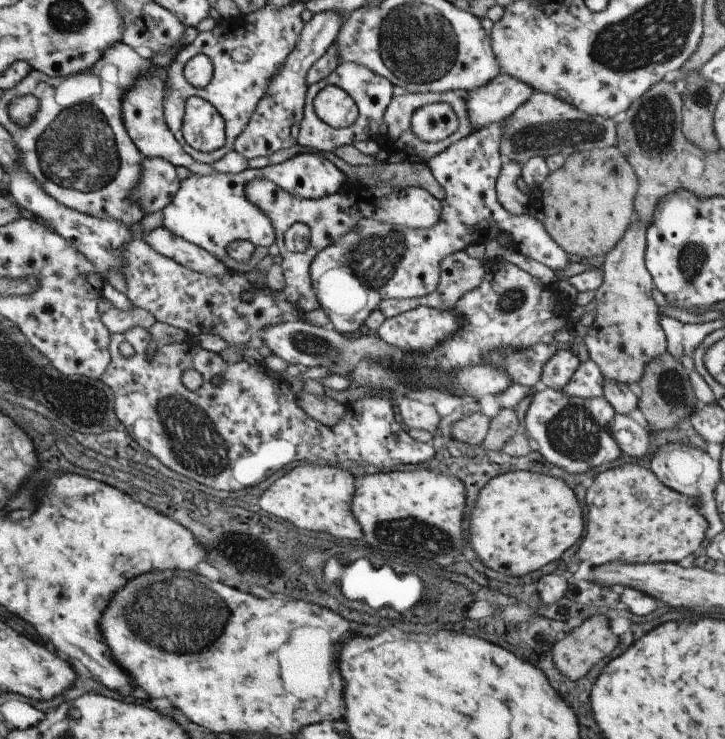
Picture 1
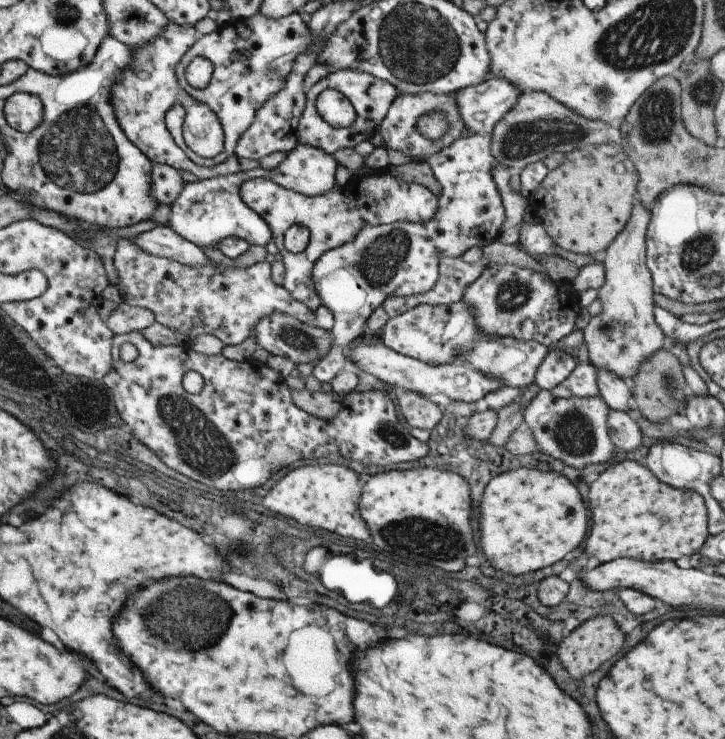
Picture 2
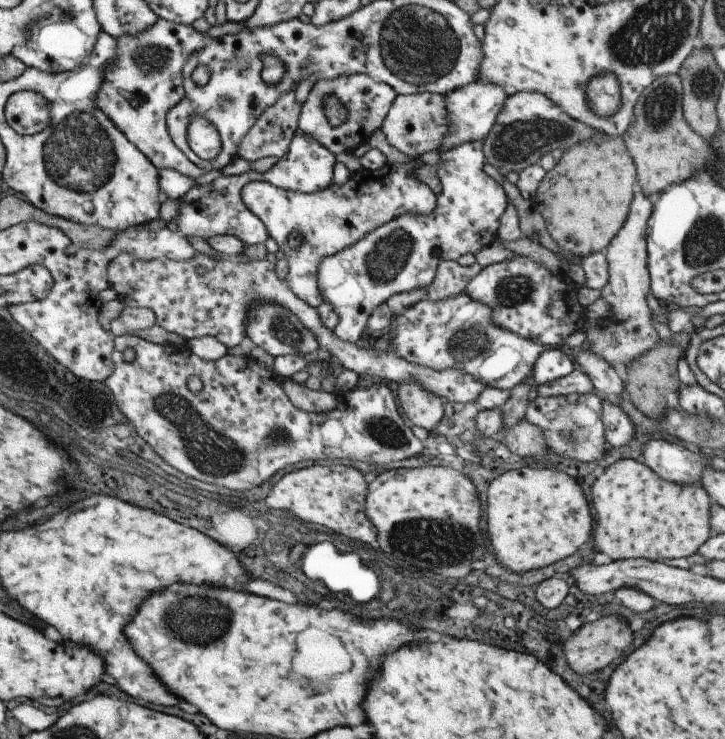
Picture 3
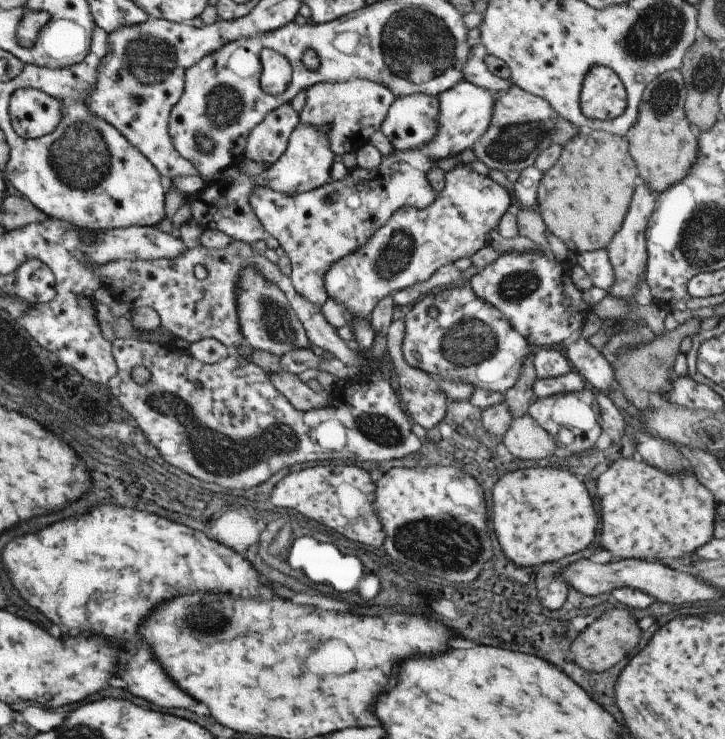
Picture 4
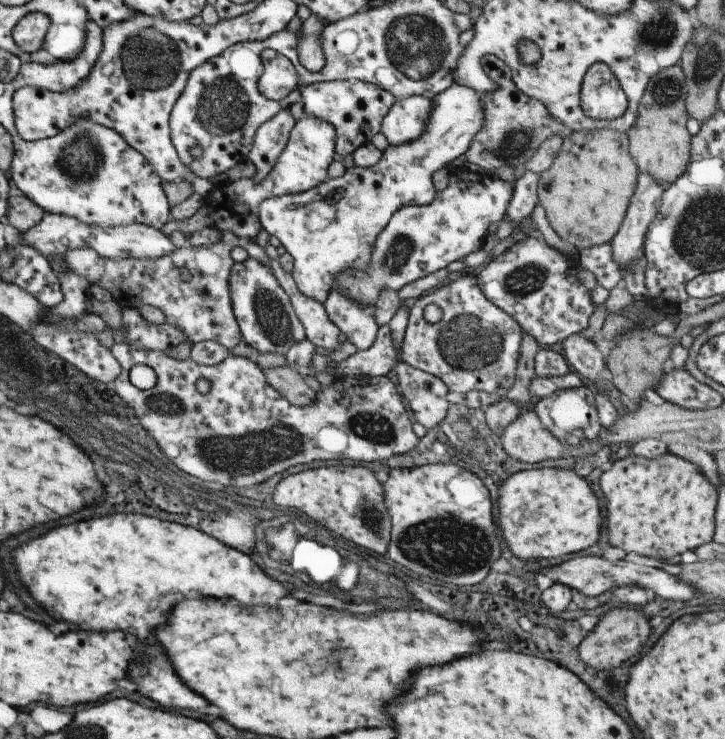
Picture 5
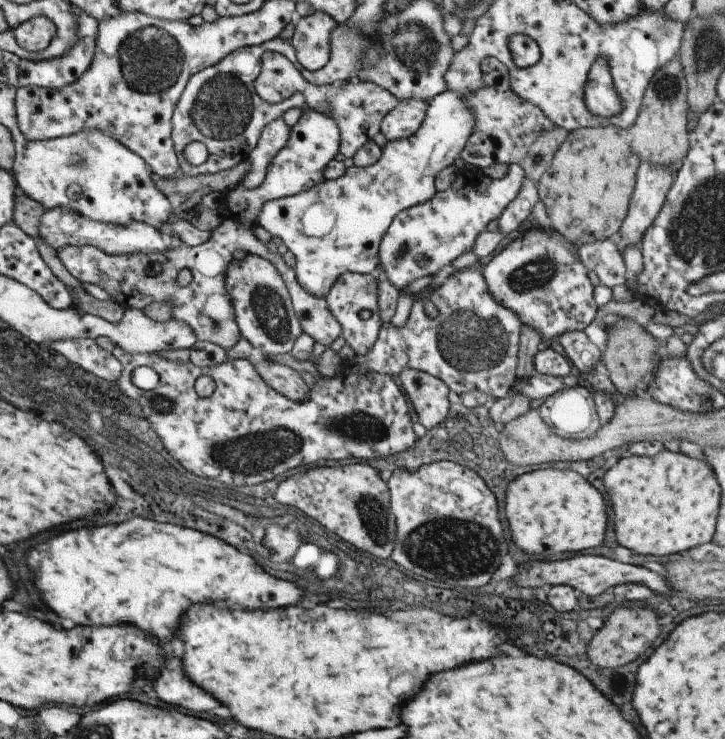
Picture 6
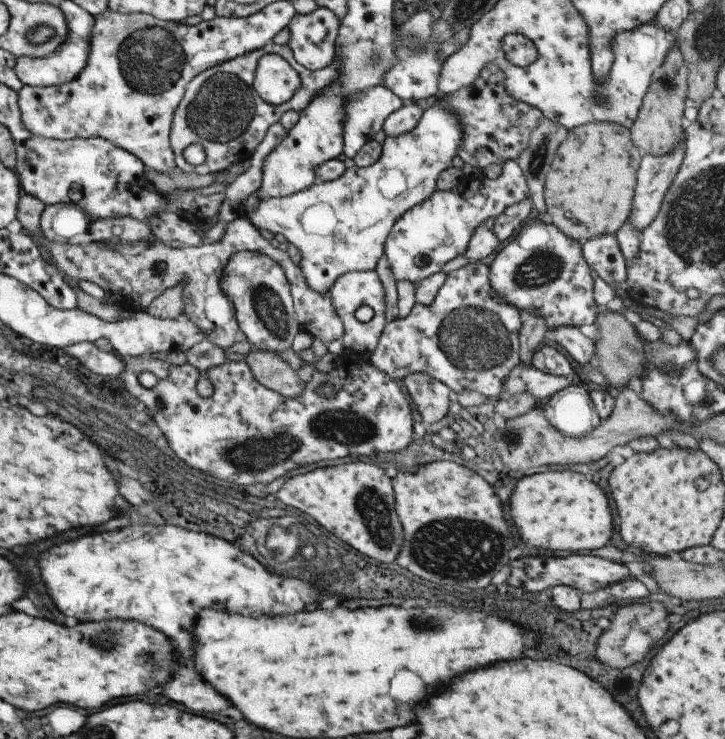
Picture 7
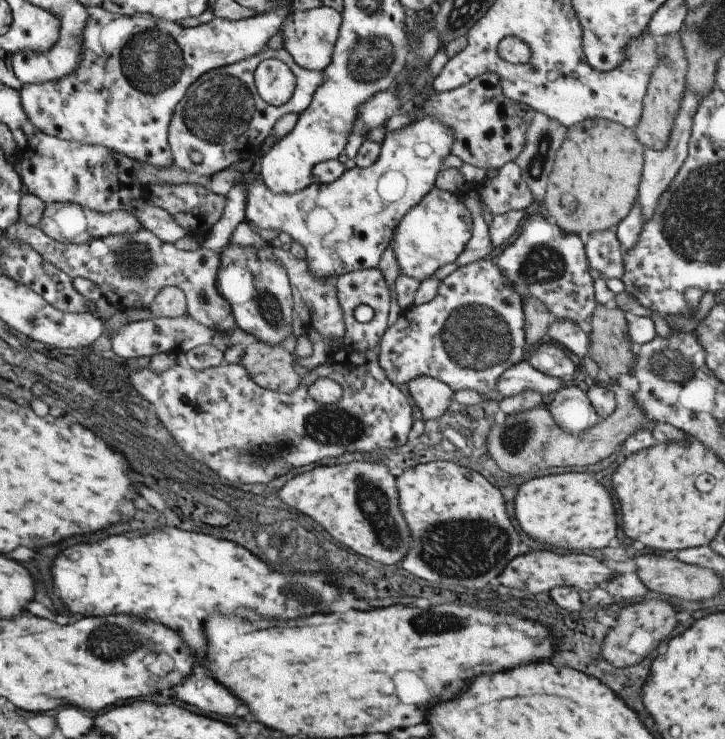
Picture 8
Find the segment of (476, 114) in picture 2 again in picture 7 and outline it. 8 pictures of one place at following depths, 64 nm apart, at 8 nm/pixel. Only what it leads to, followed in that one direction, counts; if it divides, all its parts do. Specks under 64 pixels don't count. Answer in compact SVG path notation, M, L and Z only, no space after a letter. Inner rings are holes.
M435 96L429 104L425 104L423 116L417 126L409 130L409 134L401 134L397 138L385 138L381 156L369 168L347 168L333 182L315 182L303 192L285 196L285 198L265 198L251 212L249 222L259 230L265 228L273 234L281 234L289 246L295 246L301 254L299 270L305 278L305 284L315 294L327 294L337 278L349 272L373 272L377 268L379 258L383 256L385 238L401 214L411 210L413 206L421 206L435 190L437 176L451 166L451 160L457 156L457 150L463 142L463 124L457 114L447 108L445 96Z

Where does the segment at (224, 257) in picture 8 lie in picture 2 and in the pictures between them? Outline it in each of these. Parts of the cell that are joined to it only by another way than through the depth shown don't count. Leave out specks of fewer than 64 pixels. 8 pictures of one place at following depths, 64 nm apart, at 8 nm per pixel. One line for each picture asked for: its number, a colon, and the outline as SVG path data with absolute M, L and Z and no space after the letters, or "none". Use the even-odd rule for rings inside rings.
2: M271 314L269 318L263 318L255 326L255 340L259 348L265 348L273 356L283 356L291 360L293 364L317 364L329 354L329 348L333 346L333 334L323 328L313 328L311 324L303 324L297 318L285 316L285 314Z
3: M265 304L265 306L257 306L257 308L249 310L245 330L247 330L247 338L257 348L267 352L271 358L275 358L275 356L301 356L305 360L311 360L311 358L315 358L315 354L319 350L319 342L313 336L313 332L307 330L293 314L289 314L285 308L281 308L277 304Z
4: M247 268L241 272L237 286L237 318L241 324L241 336L253 346L253 350L269 352L275 356L283 356L289 350L311 350L311 342L293 308L285 300L285 294L269 284L257 270Z
5: M247 258L241 264L233 264L229 274L229 292L233 302L233 314L243 336L243 342L249 344L259 354L283 354L289 352L295 344L305 340L305 328L295 316L293 304L285 290L279 286L273 272L261 262Z
6: M253 254L245 256L239 262L231 260L225 272L225 290L231 296L237 328L253 348L261 350L265 358L293 350L293 342L303 330L293 310L285 282L269 260Z
7: M255 252L233 254L223 268L221 290L233 302L239 330L245 334L251 346L263 352L273 352L277 356L291 348L293 338L299 334L301 328L293 308L289 282L281 266L273 258Z

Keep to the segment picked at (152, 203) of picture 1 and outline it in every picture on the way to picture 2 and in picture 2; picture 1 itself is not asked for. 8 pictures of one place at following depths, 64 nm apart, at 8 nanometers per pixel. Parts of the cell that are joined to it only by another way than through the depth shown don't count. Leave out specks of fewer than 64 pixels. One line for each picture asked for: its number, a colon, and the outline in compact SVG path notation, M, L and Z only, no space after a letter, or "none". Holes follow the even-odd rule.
2: M153 164L149 178L149 192L155 198L157 206L171 206L185 186L185 182L179 176L179 170L163 164Z

